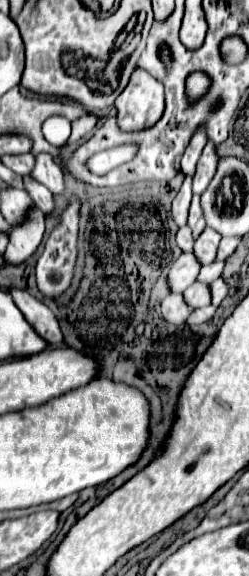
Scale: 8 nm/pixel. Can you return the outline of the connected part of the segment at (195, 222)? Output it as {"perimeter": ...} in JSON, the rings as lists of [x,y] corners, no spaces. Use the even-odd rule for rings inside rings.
{"perimeter":[[[194,195],[194,199],[192,199],[190,217],[188,217],[188,225],[192,227],[192,233],[194,233],[194,237],[198,237],[198,235],[202,233],[202,229],[206,227],[204,213],[202,213],[202,205],[200,205],[200,197],[198,197],[198,195]]]}

